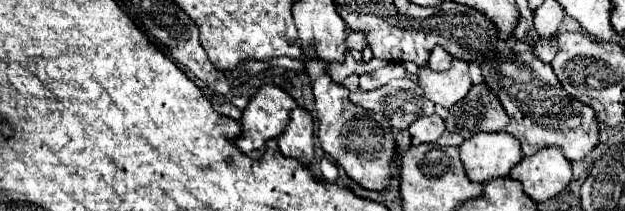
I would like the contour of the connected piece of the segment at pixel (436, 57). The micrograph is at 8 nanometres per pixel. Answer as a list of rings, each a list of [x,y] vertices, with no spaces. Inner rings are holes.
[[[435,47],[435,49],[431,51],[431,57],[429,57],[429,63],[427,63],[427,65],[429,65],[429,69],[441,71],[441,69],[451,67],[451,61],[453,61],[453,57],[449,57],[443,47]]]

